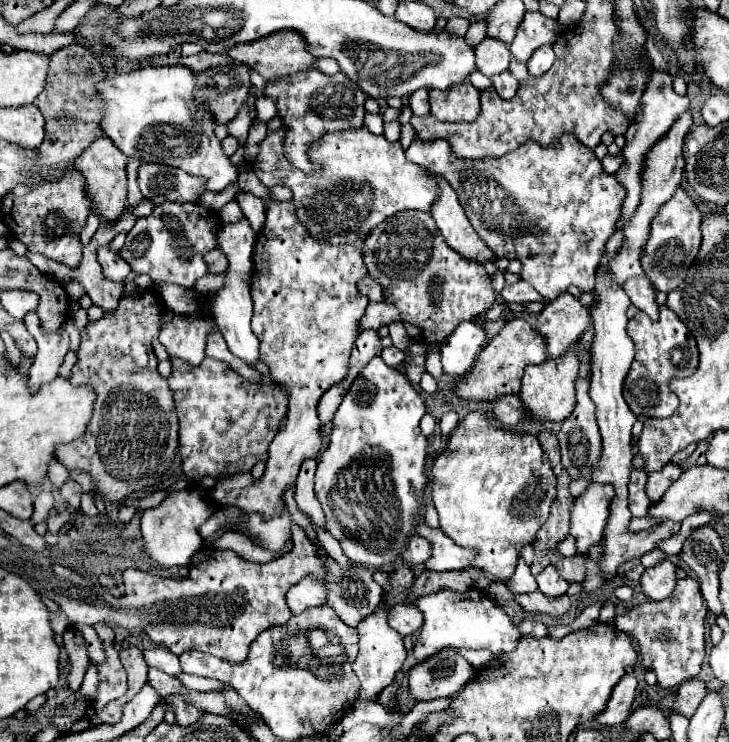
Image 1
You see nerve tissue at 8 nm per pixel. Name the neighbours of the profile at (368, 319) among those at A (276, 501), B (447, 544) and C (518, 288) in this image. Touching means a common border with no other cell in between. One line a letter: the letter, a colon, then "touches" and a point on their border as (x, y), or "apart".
A: touches (361, 317)
B: apart
C: apart

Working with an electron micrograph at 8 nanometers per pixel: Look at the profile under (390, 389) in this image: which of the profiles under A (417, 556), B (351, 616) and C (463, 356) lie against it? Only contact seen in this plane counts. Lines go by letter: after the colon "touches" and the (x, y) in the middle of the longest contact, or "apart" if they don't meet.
A: touches (405, 546)
B: touches (364, 566)
C: apart

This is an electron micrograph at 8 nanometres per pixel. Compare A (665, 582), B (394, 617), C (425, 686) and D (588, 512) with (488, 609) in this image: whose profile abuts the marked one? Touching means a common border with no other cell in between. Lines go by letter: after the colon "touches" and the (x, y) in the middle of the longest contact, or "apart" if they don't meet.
A: apart
B: touches (422, 613)
C: touches (438, 651)
D: apart

